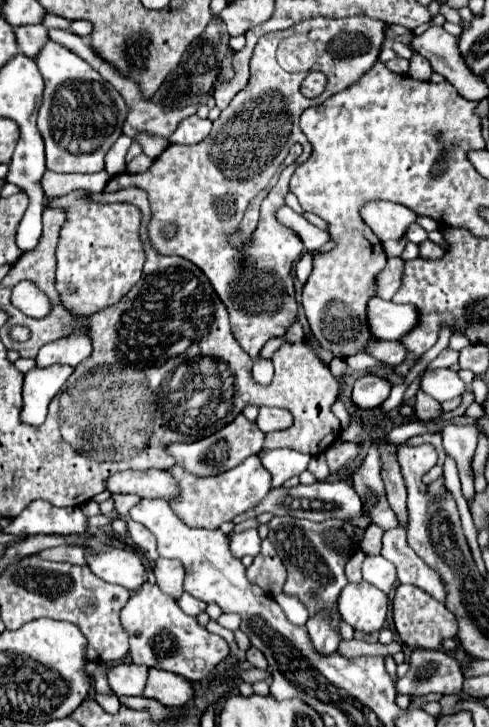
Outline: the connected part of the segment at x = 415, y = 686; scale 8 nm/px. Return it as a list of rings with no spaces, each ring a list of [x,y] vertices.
[[[412,650],[410,670],[398,678],[396,692],[406,696],[436,694],[458,694],[462,692],[462,668],[456,658],[444,650]]]

